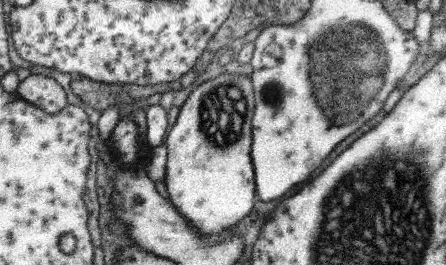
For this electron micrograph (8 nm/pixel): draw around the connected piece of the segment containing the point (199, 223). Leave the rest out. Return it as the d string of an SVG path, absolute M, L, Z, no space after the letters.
M221 73L201 83L181 107L175 125L166 136L168 149L166 187L173 205L198 233L219 235L231 225L241 223L255 207L255 171L251 157L251 121L255 111L252 78L237 73Z

